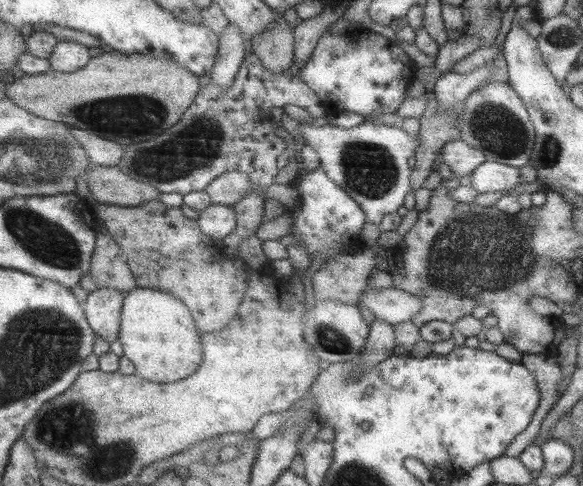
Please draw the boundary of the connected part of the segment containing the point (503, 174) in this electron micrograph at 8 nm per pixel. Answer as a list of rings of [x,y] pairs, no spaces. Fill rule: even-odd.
[[[482,162],[470,175],[470,188],[477,194],[500,192],[520,184],[518,168],[498,162]]]

